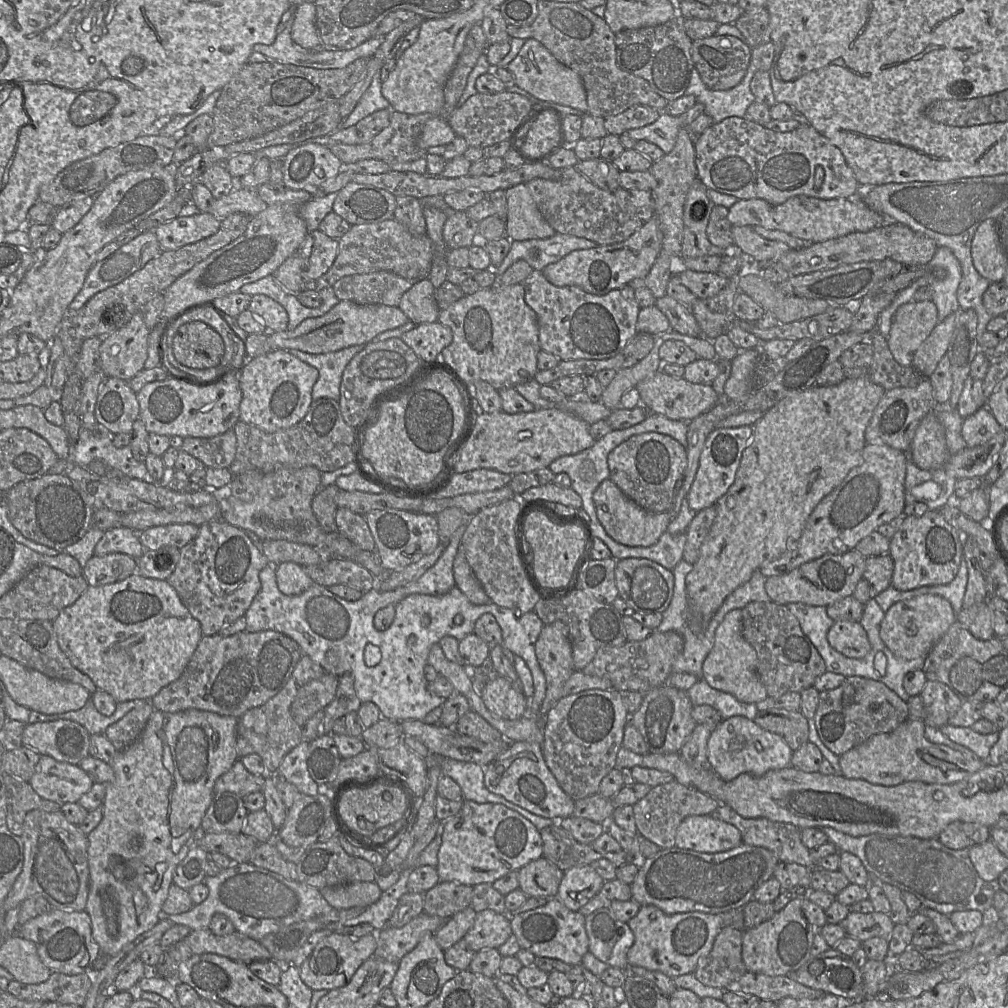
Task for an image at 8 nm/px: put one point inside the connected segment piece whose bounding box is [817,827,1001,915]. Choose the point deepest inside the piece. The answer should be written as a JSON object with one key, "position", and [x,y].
{"position":[943,879]}

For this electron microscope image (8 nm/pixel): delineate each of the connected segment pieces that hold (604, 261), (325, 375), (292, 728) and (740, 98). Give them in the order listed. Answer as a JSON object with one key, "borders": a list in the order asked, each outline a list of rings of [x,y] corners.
{"borders":[[[[654,215],[648,223],[627,240],[607,246],[576,250],[559,261],[547,265],[542,273],[557,287],[575,286],[594,295],[605,295],[619,289],[636,278],[646,278],[662,247],[663,233]]],[[[365,344],[354,345],[323,354],[310,354],[296,349],[286,350],[318,370],[319,376],[312,388],[312,400],[331,398],[339,401],[343,371],[350,360],[365,346]]],[[[291,677],[285,686],[272,698],[264,704],[247,710],[238,718],[236,728],[236,751],[239,759],[248,754],[257,754],[261,757],[265,768],[266,775],[276,775],[279,765],[287,753],[295,748],[301,740],[301,727],[294,721],[290,713],[290,706],[297,695],[298,685]]],[[[749,64],[744,78],[737,86],[729,90],[710,90],[694,67],[685,95],[695,96],[697,103],[703,104],[704,113],[713,119],[714,124],[729,117],[746,118],[749,105],[756,100],[750,89],[756,72],[756,68]]]]}

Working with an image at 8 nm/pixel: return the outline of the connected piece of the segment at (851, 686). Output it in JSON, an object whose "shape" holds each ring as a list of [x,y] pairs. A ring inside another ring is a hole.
{"shape":[[[850,676],[839,687],[820,692],[814,719],[821,741],[841,756],[875,734],[892,732],[909,717],[908,703],[884,683]]]}

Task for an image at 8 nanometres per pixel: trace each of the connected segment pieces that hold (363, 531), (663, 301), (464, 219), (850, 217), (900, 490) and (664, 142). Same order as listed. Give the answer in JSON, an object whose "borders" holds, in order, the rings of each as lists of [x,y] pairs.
{"borders":[[[[338,507],[335,513],[338,531],[352,543],[366,551],[375,551],[375,541],[365,516]]],[[[667,294],[656,299],[655,305],[667,317],[671,329],[690,337],[702,337],[702,331],[688,307]]],[[[450,211],[443,227],[443,239],[453,250],[473,245],[479,223],[468,217],[466,211]]],[[[795,196],[779,205],[771,205],[762,199],[738,200],[729,208],[728,220],[732,226],[761,226],[779,230],[799,238],[807,244],[835,239],[853,232],[867,232],[883,226],[887,219],[870,209],[861,199],[819,199]]],[[[866,444],[862,451],[862,463],[818,503],[798,541],[779,558],[763,564],[760,573],[766,578],[783,575],[826,554],[840,555],[854,550],[860,540],[877,531],[879,526],[905,516],[905,477],[905,452],[885,444]]],[[[662,112],[654,123],[642,128],[629,130],[628,136],[636,141],[645,140],[651,142],[669,154],[675,147],[679,130],[682,128],[679,116],[672,116],[668,112]]]]}

